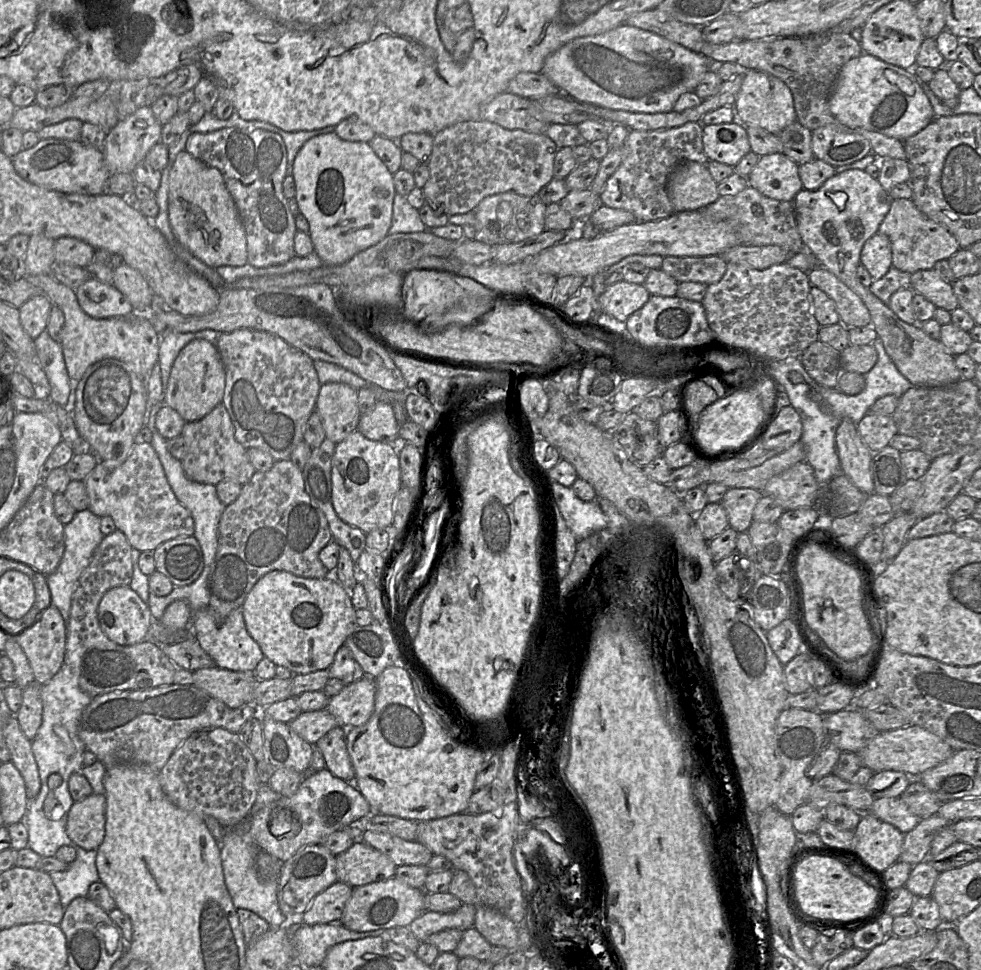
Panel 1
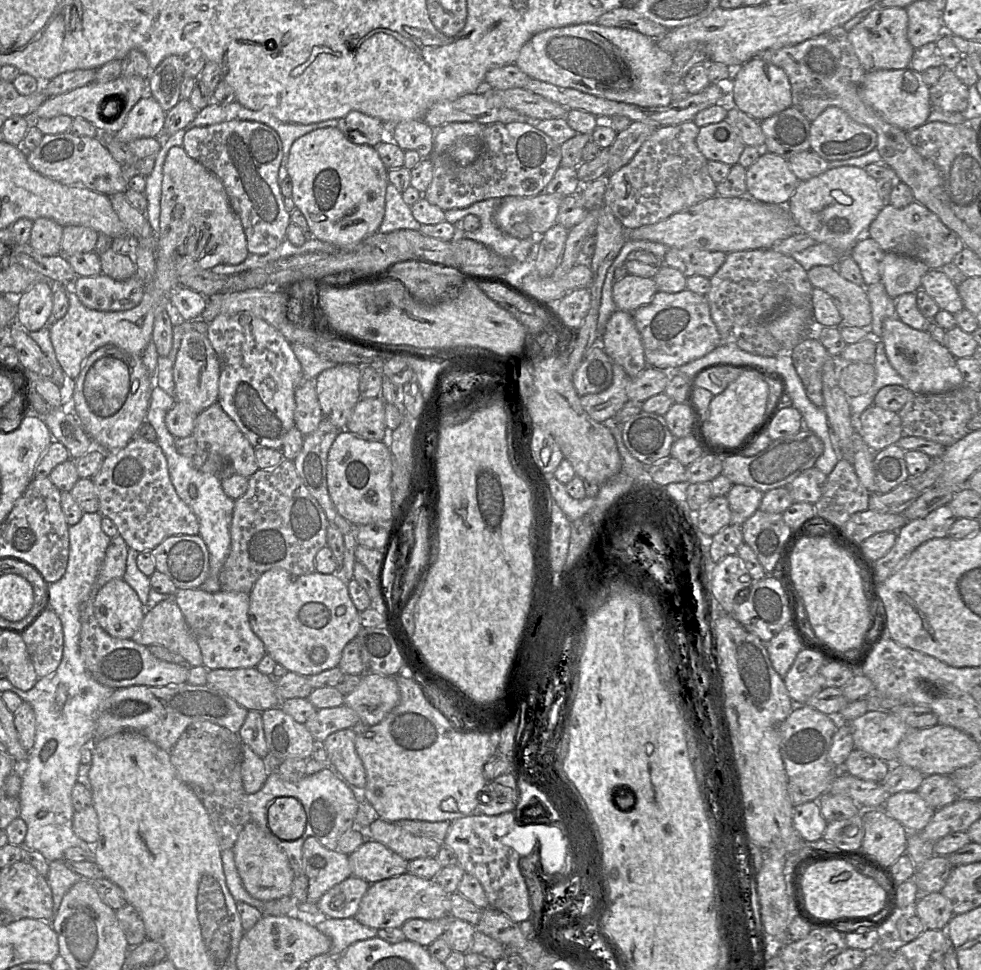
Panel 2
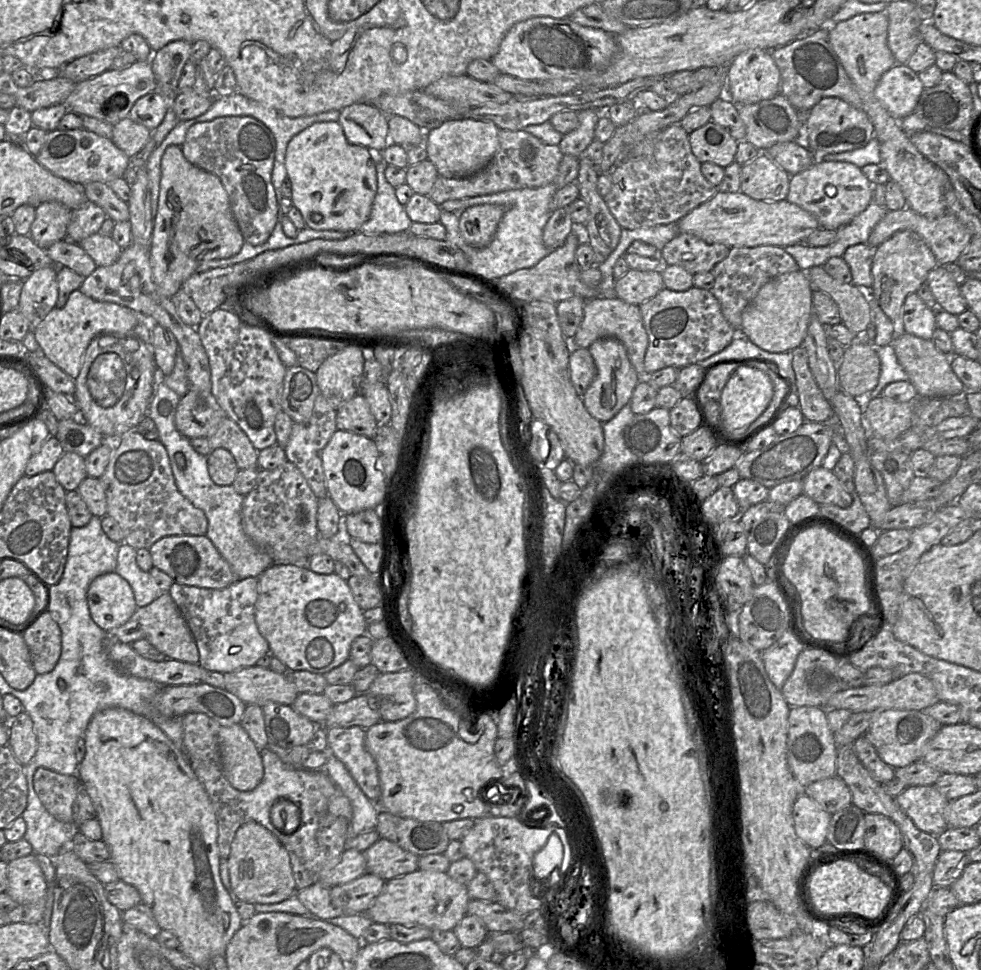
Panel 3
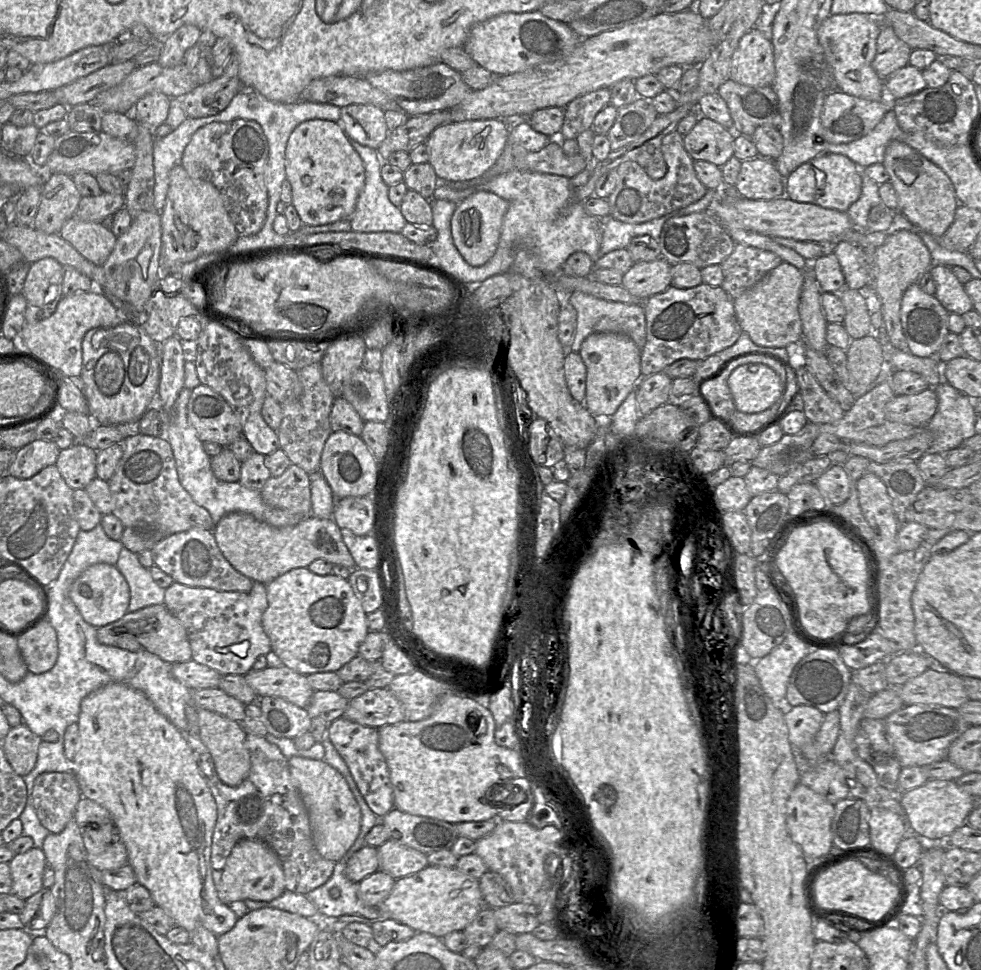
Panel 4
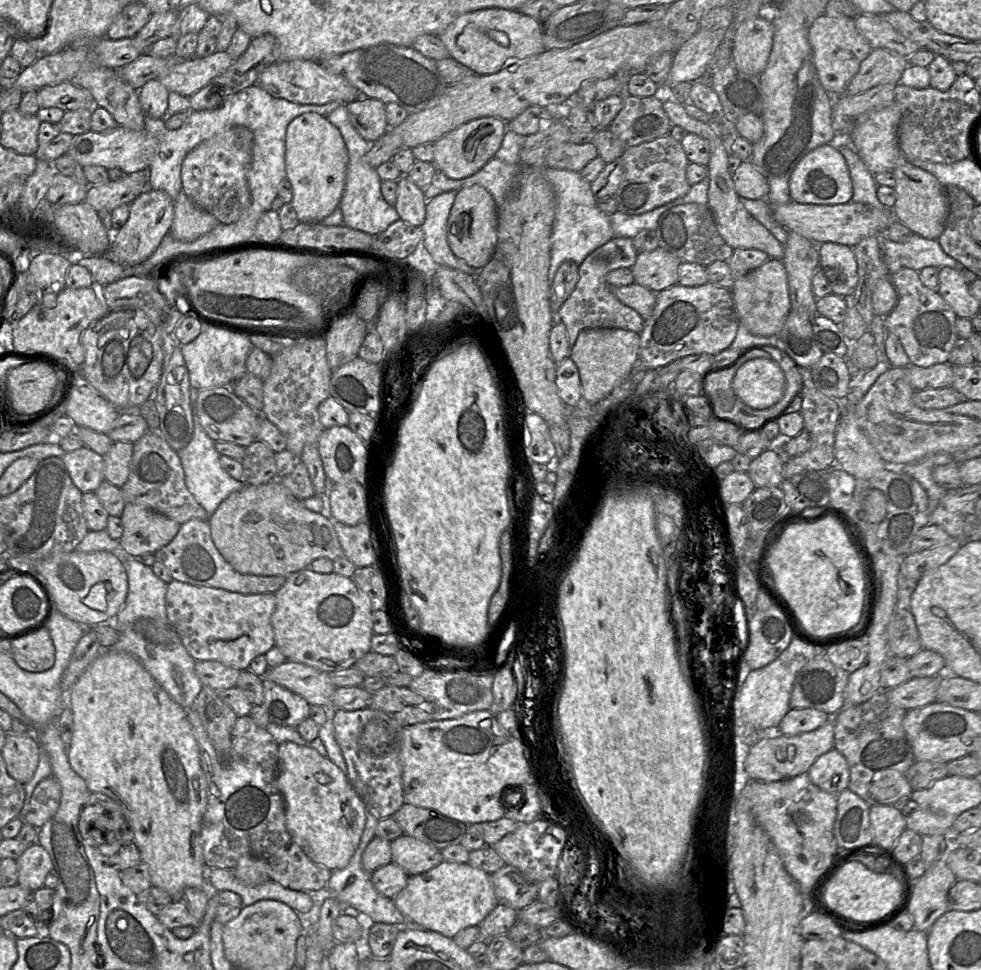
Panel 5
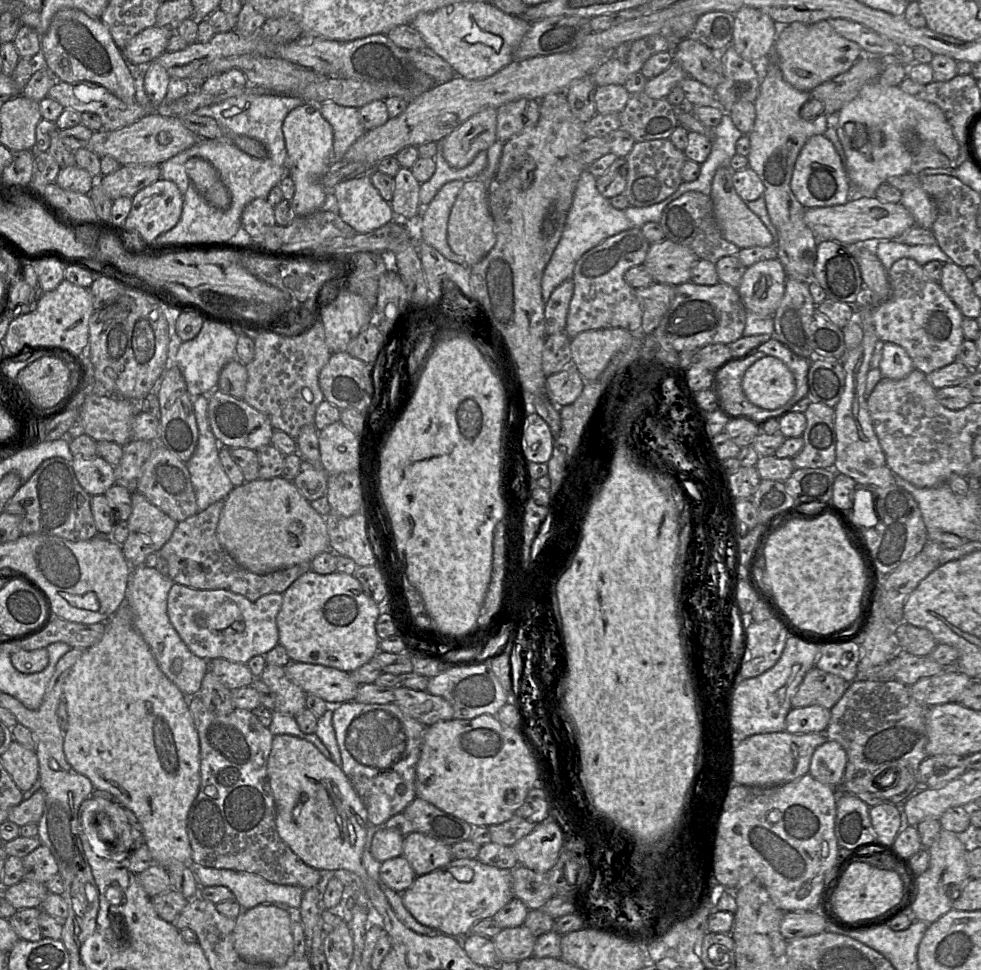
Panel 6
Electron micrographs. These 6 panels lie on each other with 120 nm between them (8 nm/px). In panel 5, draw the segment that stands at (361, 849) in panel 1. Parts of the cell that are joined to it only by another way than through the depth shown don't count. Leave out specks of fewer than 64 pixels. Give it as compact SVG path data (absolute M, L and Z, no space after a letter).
M402 835L390 842L392 862L403 869L408 876L424 873L443 861L441 850Z

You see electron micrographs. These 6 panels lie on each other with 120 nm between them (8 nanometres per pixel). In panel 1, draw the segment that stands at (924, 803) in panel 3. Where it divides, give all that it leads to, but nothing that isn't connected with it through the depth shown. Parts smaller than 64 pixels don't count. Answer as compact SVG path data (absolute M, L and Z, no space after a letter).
M900 797L874 799L869 813L895 826L903 834L913 830L920 822L920 818L908 809Z

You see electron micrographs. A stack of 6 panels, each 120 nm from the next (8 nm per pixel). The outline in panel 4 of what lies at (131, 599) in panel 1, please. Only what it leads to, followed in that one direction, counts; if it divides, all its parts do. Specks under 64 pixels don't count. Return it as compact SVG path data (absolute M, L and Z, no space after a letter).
M97 563L89 566L72 583L69 596L83 619L95 628L115 622L128 613L129 585L115 565Z

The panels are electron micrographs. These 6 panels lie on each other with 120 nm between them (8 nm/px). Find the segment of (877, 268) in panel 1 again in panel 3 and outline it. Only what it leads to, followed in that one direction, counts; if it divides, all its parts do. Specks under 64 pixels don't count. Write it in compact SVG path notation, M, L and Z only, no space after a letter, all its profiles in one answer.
M859 243L847 248L842 256L851 270L852 284L865 292L871 290L873 284L871 268L874 249L867 243Z

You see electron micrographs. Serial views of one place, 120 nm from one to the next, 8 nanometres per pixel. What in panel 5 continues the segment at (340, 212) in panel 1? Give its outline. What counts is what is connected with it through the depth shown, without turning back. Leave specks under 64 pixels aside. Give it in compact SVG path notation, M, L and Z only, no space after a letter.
M307 112L289 123L285 137L286 178L293 188L291 203L300 222L321 222L339 206L348 163L344 139L325 116Z

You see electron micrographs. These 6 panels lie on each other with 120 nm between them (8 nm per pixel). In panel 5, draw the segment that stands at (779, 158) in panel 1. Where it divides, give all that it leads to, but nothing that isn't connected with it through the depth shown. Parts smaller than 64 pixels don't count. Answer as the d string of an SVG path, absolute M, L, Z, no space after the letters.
M744 161L732 175L736 193L745 199L766 199L769 194L767 180L751 161Z

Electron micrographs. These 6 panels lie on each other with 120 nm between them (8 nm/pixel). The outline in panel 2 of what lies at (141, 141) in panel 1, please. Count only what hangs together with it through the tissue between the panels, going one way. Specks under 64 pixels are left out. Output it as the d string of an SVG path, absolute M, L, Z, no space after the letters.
M146 93L129 112L122 129L115 135L128 144L139 138L160 137L165 124L166 112L159 103Z

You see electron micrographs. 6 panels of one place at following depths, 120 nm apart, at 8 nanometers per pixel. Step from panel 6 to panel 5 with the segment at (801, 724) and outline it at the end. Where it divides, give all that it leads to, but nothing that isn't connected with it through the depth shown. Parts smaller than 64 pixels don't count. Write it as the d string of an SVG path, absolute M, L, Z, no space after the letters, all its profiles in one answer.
M790 708L778 727L783 735L793 736L813 731L831 718L827 713L813 708Z

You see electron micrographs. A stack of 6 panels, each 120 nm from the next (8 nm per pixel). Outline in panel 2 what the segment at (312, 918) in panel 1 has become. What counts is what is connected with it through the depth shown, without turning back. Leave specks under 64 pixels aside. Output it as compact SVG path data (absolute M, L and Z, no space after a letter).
M350 876L333 886L317 902L320 915L326 918L341 919L354 917L369 885L363 879Z

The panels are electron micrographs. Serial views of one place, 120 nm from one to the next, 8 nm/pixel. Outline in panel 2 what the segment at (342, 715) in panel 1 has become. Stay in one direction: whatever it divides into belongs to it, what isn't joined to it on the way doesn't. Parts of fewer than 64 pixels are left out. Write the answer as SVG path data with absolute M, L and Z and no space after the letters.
M366 672L361 683L344 698L344 705L360 717L360 726L380 723L400 702L395 676Z

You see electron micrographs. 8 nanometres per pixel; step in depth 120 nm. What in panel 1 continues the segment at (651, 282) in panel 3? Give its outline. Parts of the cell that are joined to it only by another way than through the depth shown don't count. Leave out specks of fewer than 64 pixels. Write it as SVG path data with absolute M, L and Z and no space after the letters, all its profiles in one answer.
M622 280L604 287L598 297L599 311L609 315L616 323L625 323L649 298L650 293L643 284Z

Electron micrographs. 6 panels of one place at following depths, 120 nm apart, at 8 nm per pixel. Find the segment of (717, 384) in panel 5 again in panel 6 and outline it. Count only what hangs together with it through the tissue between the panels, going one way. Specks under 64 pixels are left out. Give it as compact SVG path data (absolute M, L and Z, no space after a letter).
M757 351L744 360L726 365L716 374L715 388L720 396L721 405L727 413L742 415L752 419L755 423L760 423L767 417L778 415L786 410L783 407L776 410L762 409L752 404L744 394L742 381L745 372L765 356L767 355Z

